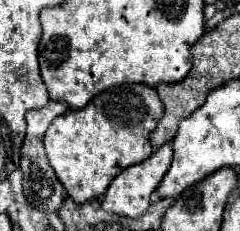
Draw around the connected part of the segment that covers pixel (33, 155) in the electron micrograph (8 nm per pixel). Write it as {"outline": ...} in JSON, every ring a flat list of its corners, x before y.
{"outline":[[50,100,42,110,30,110,26,114,28,132,26,132,26,138,24,138,24,144,22,144,22,158,20,158,20,170,24,172,24,194,26,194,28,204,42,210,44,214,58,212,58,208,64,202,64,186,60,184,52,166,48,164,48,158,46,158,46,152,44,152,44,146,42,146,42,138,44,138,46,128,52,124,52,120,56,116,64,114,66,110,68,110,68,106,64,102]]}

